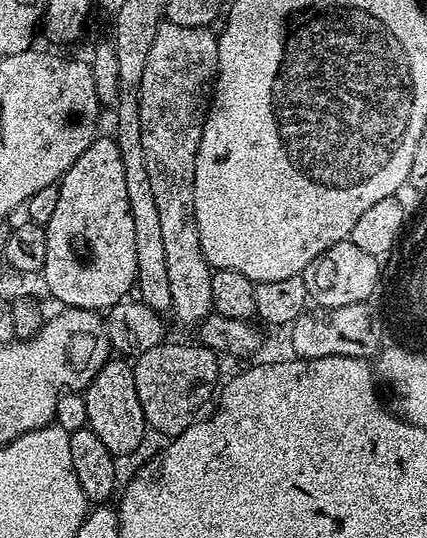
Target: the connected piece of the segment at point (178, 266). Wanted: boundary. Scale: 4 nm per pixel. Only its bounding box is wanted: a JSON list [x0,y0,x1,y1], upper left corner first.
[140,22,218,324]

